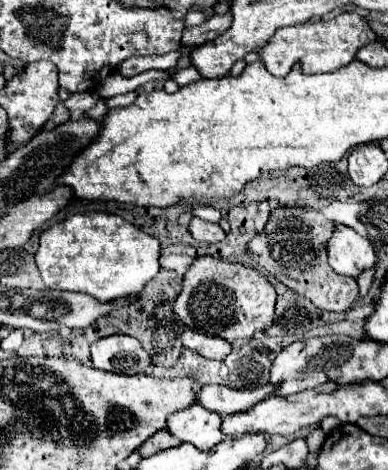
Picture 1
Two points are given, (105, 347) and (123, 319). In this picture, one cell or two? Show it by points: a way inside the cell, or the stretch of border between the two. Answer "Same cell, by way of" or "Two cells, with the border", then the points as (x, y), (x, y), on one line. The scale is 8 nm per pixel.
Two cells, with the border (91, 359), (90, 346), (96, 340), (106, 336), (123, 334), (133, 336), (140, 341), (142, 348), (150, 355), (152, 368)

